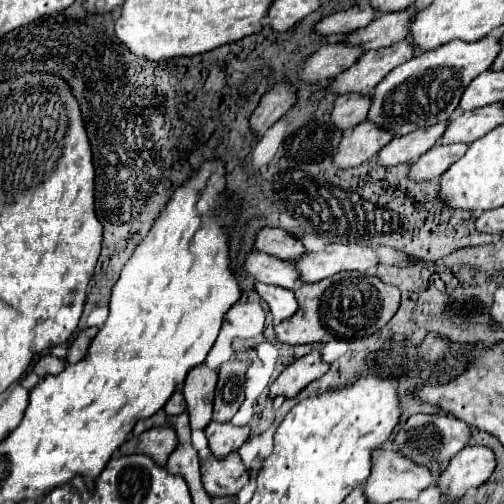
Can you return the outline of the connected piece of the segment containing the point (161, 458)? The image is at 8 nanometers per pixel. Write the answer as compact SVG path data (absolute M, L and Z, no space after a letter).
M157 426L151 430L145 430L141 436L133 436L127 440L121 448L123 454L145 454L155 460L155 464L165 466L167 456L171 454L171 448L175 448L175 430Z

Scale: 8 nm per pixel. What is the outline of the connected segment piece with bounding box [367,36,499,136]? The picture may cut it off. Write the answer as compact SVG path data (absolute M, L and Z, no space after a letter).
M485 36L479 42L463 42L453 40L451 44L443 44L431 52L423 52L423 56L415 56L391 70L371 92L371 108L367 112L367 120L375 122L379 128L391 132L393 136L403 136L413 130L435 126L443 120L449 120L453 110L459 104L463 90L469 86L473 78L485 72L499 52L499 40L495 36Z

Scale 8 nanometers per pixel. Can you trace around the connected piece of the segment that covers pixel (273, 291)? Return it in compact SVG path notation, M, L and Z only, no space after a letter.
M261 282L255 284L255 290L269 304L269 310L275 322L287 320L291 314L297 312L297 300L293 296L293 290L279 288L279 286L267 286Z

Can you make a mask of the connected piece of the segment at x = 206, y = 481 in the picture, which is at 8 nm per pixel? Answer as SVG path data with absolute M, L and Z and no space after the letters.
M233 452L225 458L205 458L201 460L203 488L211 496L233 496L249 482L249 470L241 462L239 454Z

